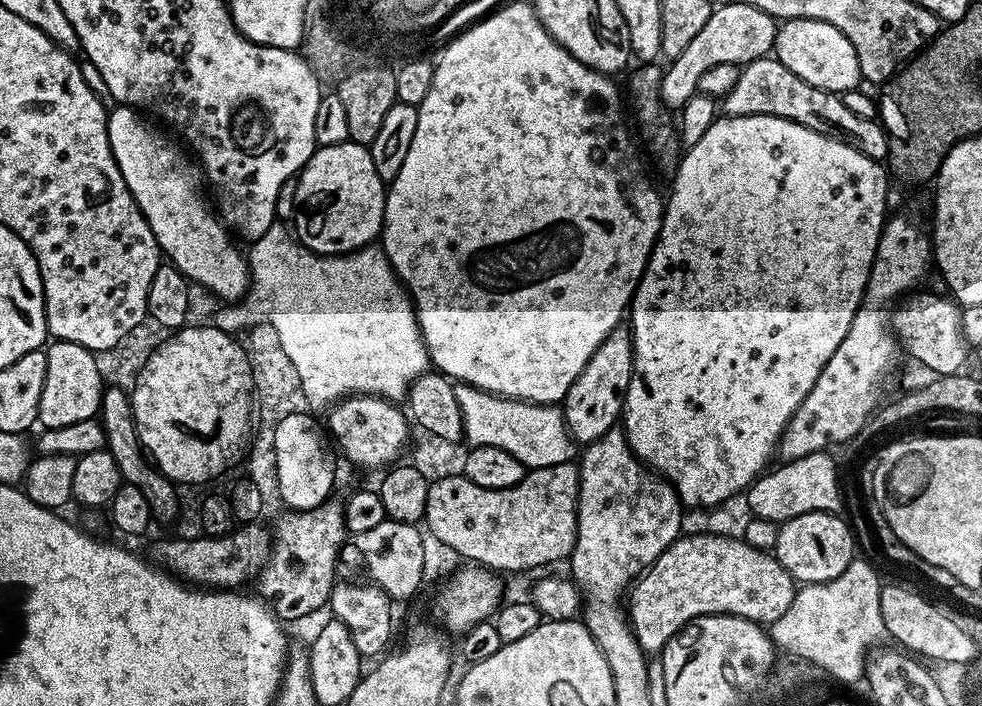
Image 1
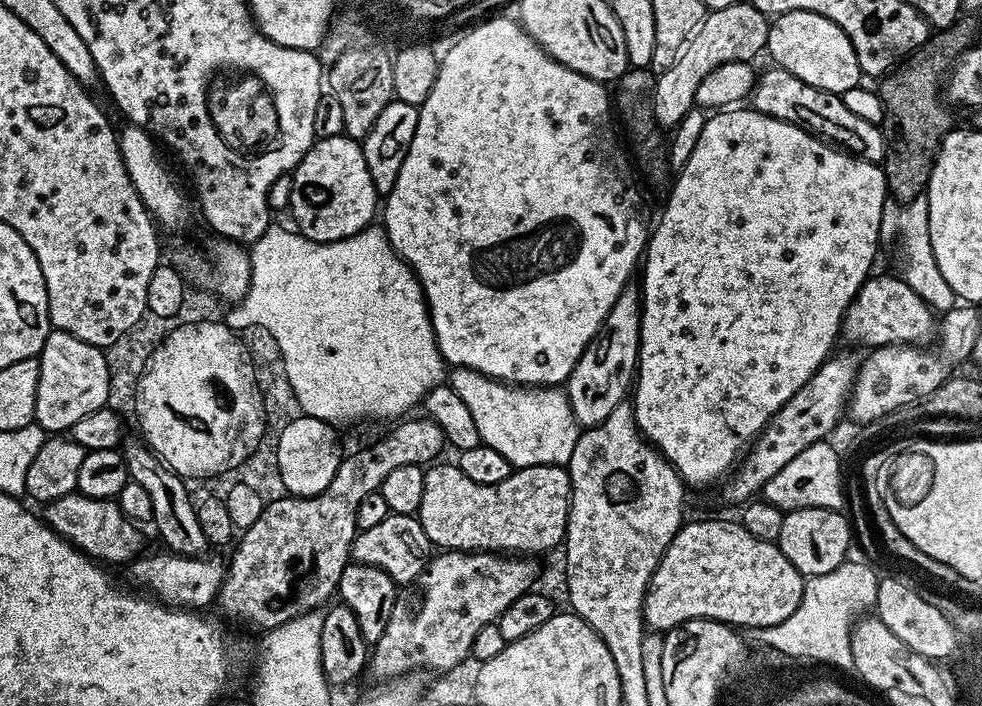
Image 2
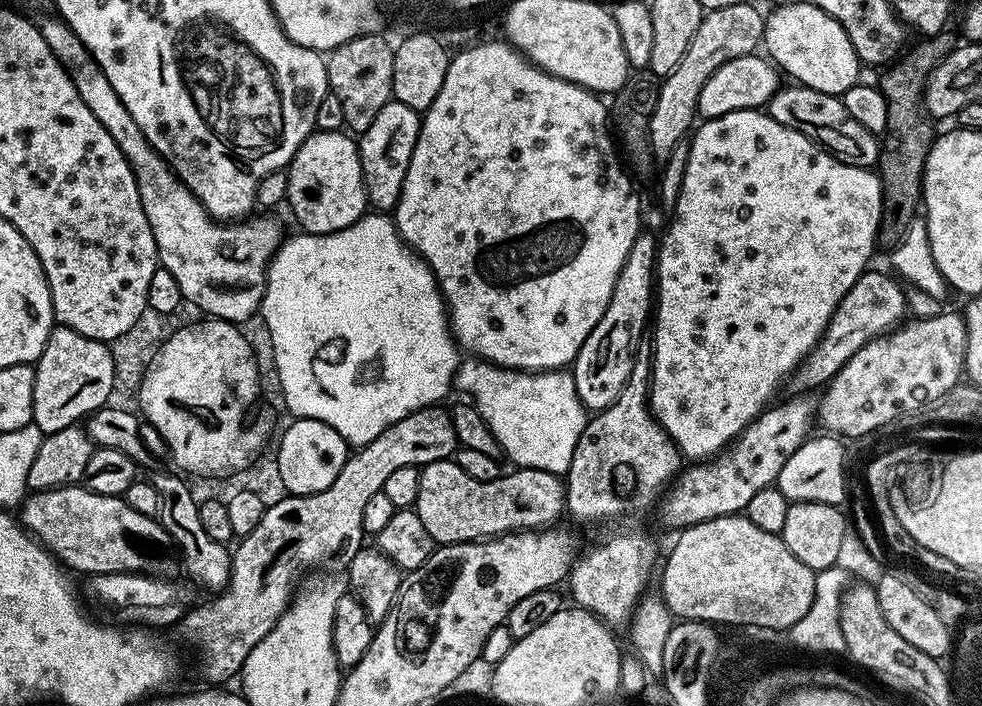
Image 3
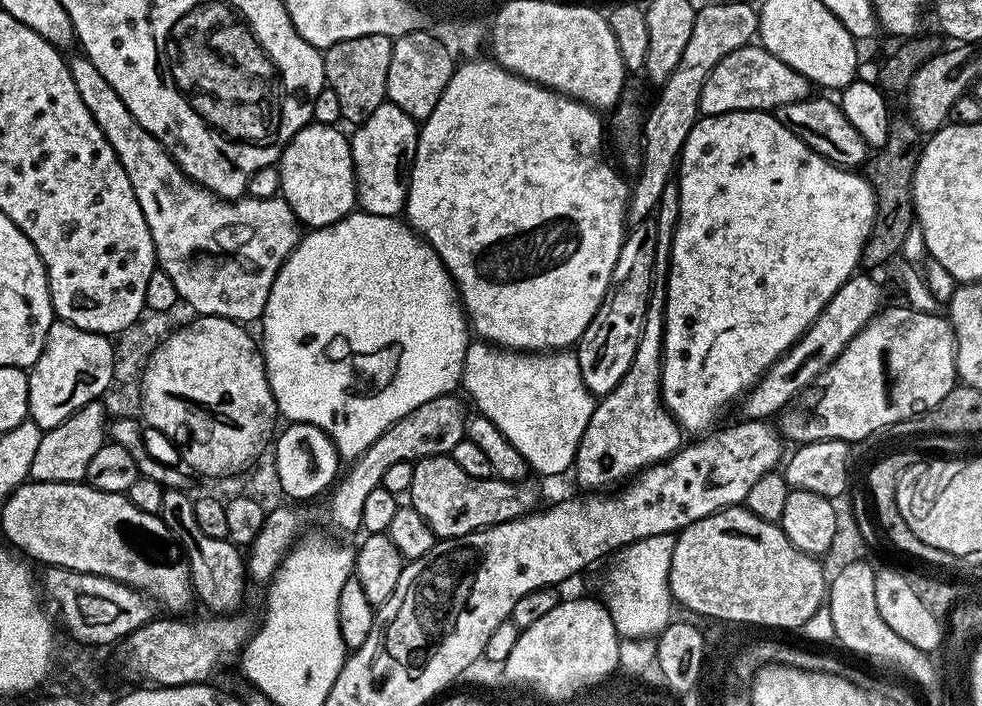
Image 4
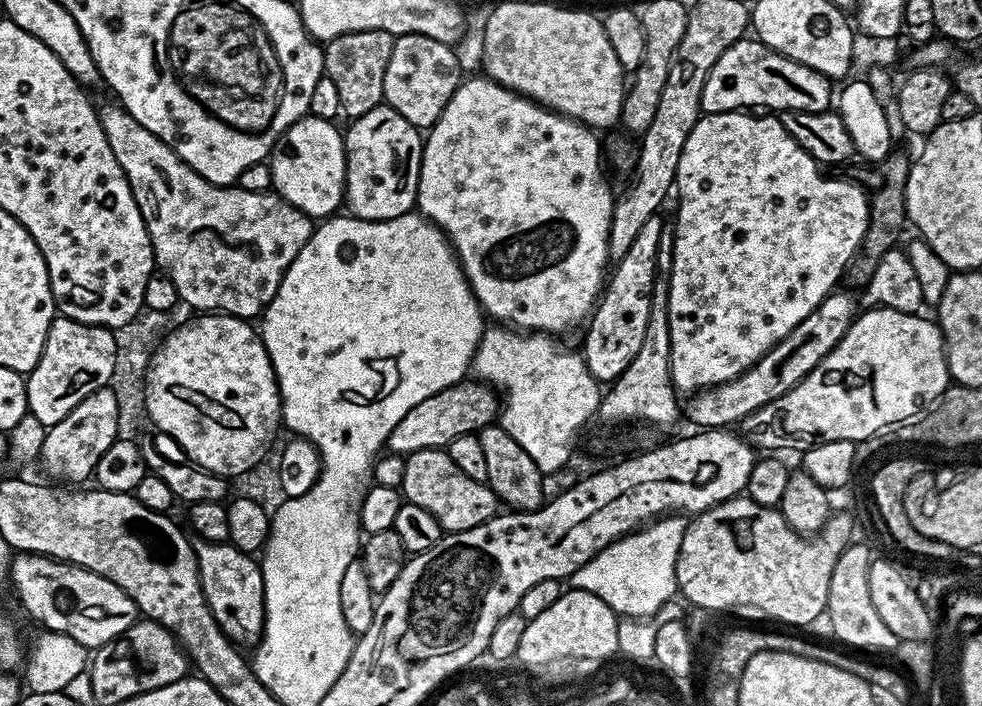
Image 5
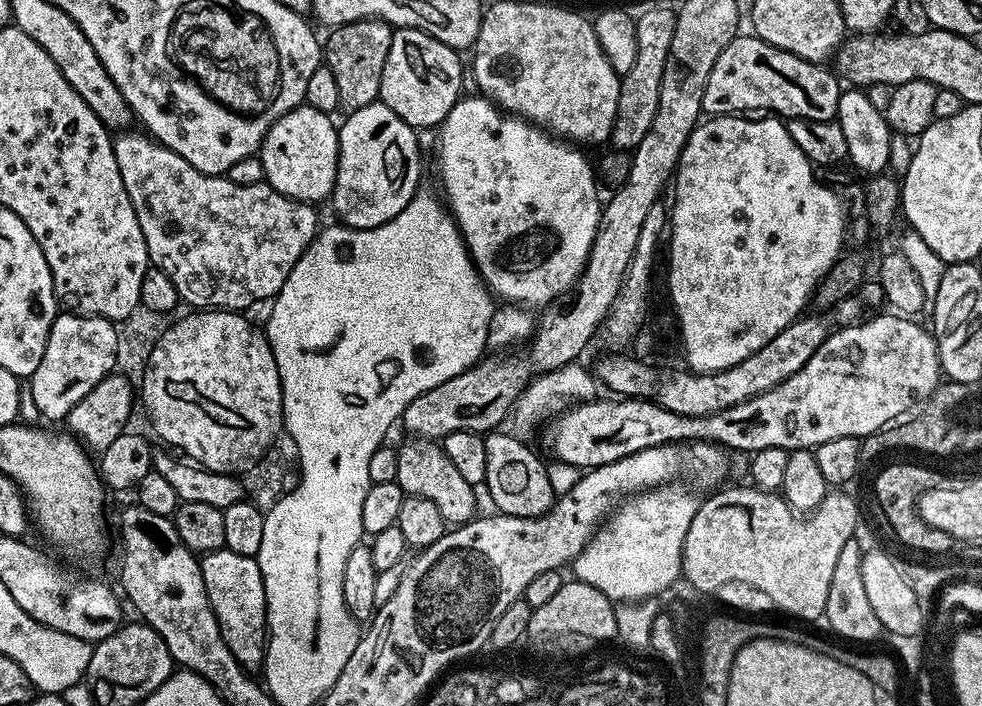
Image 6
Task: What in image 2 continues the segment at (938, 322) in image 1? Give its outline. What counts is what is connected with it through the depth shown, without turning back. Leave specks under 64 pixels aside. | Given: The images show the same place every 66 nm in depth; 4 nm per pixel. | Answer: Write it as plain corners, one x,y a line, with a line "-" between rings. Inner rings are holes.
869,275
850,302
842,325
843,339
852,344
865,344
868,350
885,348
888,344
931,345
938,332
937,313
899,275
876,275

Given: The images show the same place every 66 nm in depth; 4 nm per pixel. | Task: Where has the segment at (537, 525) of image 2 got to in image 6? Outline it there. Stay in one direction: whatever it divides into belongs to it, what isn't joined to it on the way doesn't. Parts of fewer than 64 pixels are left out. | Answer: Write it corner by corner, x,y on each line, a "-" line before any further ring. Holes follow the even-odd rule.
412,438
409,441
409,444
396,448
398,454
396,485
405,496
430,498
430,502
438,506
438,514
442,514
445,525
459,526
468,523
477,515
477,489
470,482
466,482
462,474
458,474
457,468
450,463
450,458
446,458
444,449
439,443
419,438

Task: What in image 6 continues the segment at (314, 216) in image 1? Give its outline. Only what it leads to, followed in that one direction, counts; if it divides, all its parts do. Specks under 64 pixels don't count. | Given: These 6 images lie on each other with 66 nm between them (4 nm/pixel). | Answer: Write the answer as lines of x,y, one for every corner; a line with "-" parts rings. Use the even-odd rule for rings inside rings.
307,106
290,110
266,134
258,157
264,180
274,191
292,200
305,202
327,201
336,181
336,163
340,153
340,138
333,117

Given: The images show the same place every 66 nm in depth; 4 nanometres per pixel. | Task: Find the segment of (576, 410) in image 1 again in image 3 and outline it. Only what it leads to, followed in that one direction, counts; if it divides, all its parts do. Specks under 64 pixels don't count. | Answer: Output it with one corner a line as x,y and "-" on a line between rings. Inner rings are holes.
641,230
638,238
634,238
634,246
630,246
630,254
626,254
622,270
618,270
618,282
614,282
610,302
602,318
598,318
598,326
590,330
586,342
582,342
576,359
570,365
578,398
589,413
606,410
606,406
610,406
614,398
618,398
622,386
626,386
626,378
630,378
636,351
645,339
646,329
654,312
657,251
657,233

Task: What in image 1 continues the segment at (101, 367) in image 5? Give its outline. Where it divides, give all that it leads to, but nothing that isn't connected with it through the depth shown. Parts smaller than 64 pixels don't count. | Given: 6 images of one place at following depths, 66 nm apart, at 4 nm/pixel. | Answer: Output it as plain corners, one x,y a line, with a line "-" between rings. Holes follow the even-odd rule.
65,340
49,343
46,351
46,382
42,386
39,423
44,428
57,428
93,419
100,411
100,399
106,387
98,370
97,353

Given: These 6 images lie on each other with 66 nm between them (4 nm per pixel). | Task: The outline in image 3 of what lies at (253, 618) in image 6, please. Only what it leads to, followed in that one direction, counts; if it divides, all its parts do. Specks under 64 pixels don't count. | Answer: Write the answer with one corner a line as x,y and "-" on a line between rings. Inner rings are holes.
160,472
151,477
154,490
158,490
158,514
155,519
160,521
166,534
170,534
175,542
182,568
192,575
191,583
201,584
211,590
223,590
232,578
232,553
229,545
214,542
214,538
202,531
202,522
198,518
198,496
188,489
189,481
183,475
172,472

